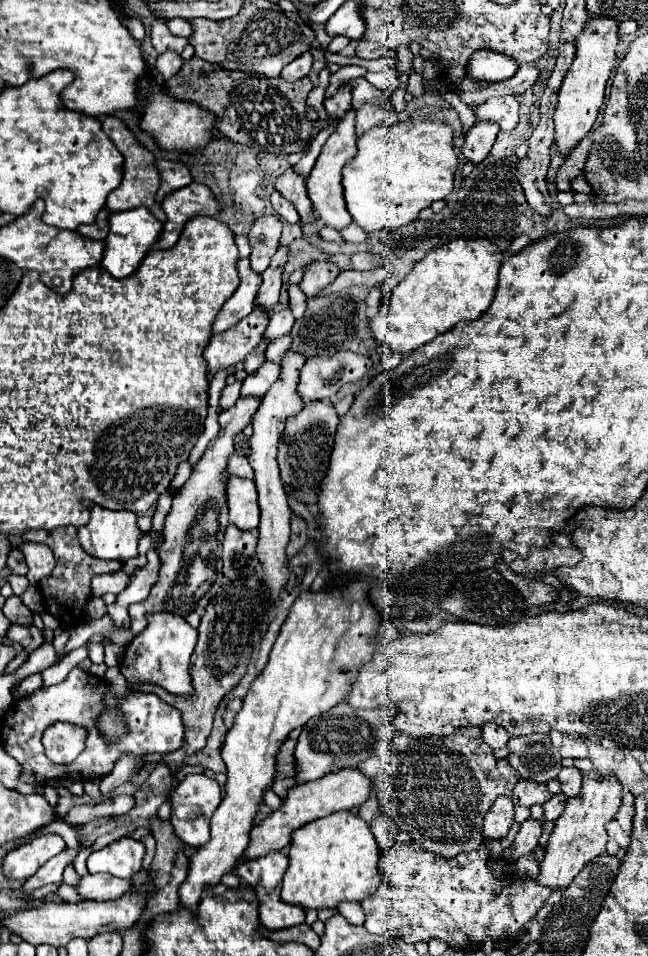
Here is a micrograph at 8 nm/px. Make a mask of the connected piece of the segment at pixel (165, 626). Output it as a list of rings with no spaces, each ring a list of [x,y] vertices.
[[[150,613],[146,615],[146,619],[148,619],[146,629],[138,633],[124,649],[124,659],[120,665],[122,675],[132,687],[140,683],[152,683],[164,687],[168,693],[190,697],[194,689],[188,673],[188,663],[197,643],[197,629],[192,629],[184,617],[172,613]]]

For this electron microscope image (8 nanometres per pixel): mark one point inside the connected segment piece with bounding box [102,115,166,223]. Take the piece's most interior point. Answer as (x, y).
(140, 181)

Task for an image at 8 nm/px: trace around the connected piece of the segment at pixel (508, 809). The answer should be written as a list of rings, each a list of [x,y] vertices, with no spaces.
[[[498,797],[492,809],[484,815],[484,837],[504,839],[514,823],[514,803],[510,797]]]

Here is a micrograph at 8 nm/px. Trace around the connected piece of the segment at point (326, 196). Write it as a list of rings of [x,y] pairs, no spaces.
[[[350,109],[350,113],[346,113],[340,119],[340,125],[336,127],[336,131],[328,137],[328,141],[322,147],[320,157],[316,159],[316,165],[310,171],[310,177],[306,179],[306,189],[308,189],[308,197],[312,201],[312,209],[314,213],[332,229],[342,231],[352,223],[352,217],[346,213],[346,205],[344,205],[344,195],[342,195],[342,167],[346,165],[346,161],[350,161],[356,153],[356,133],[354,133],[354,111]]]

